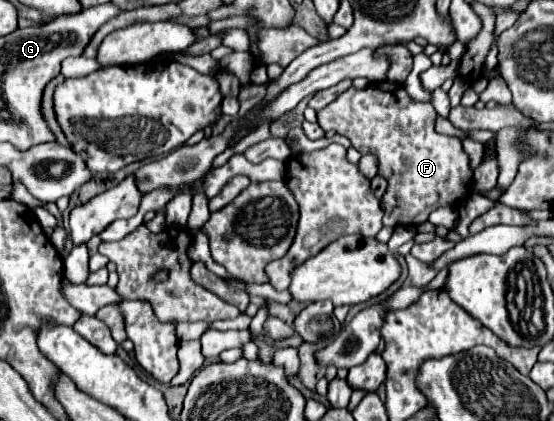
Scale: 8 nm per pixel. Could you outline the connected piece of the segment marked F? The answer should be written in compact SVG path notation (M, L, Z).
M378 82L370 84L364 90L356 90L354 86L340 94L332 104L328 104L322 112L318 112L318 124L324 132L334 130L346 138L350 138L352 146L362 152L374 152L380 160L378 174L388 180L388 192L381 198L384 208L384 226L396 228L396 226L412 226L426 222L430 212L440 206L452 206L458 208L470 194L470 182L472 182L472 170L468 154L462 150L462 142L452 136L438 134L434 130L434 118L436 110L426 102L414 102L404 86L392 84L392 82Z

